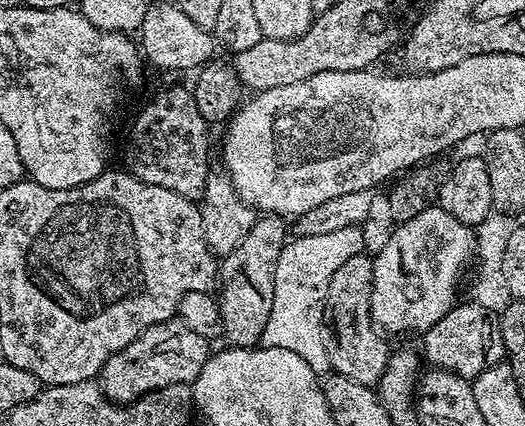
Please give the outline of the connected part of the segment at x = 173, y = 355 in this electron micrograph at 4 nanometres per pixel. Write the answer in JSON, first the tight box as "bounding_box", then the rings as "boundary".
{"bounding_box":[99,319,211,403],"boundary":[[[179,319],[164,321],[144,329],[134,341],[127,343],[115,355],[105,361],[99,372],[99,384],[110,401],[128,403],[146,397],[156,389],[162,389],[175,383],[184,385],[192,383],[199,371],[203,371],[203,363],[211,355],[210,338],[195,335],[191,327],[187,327]]]}

